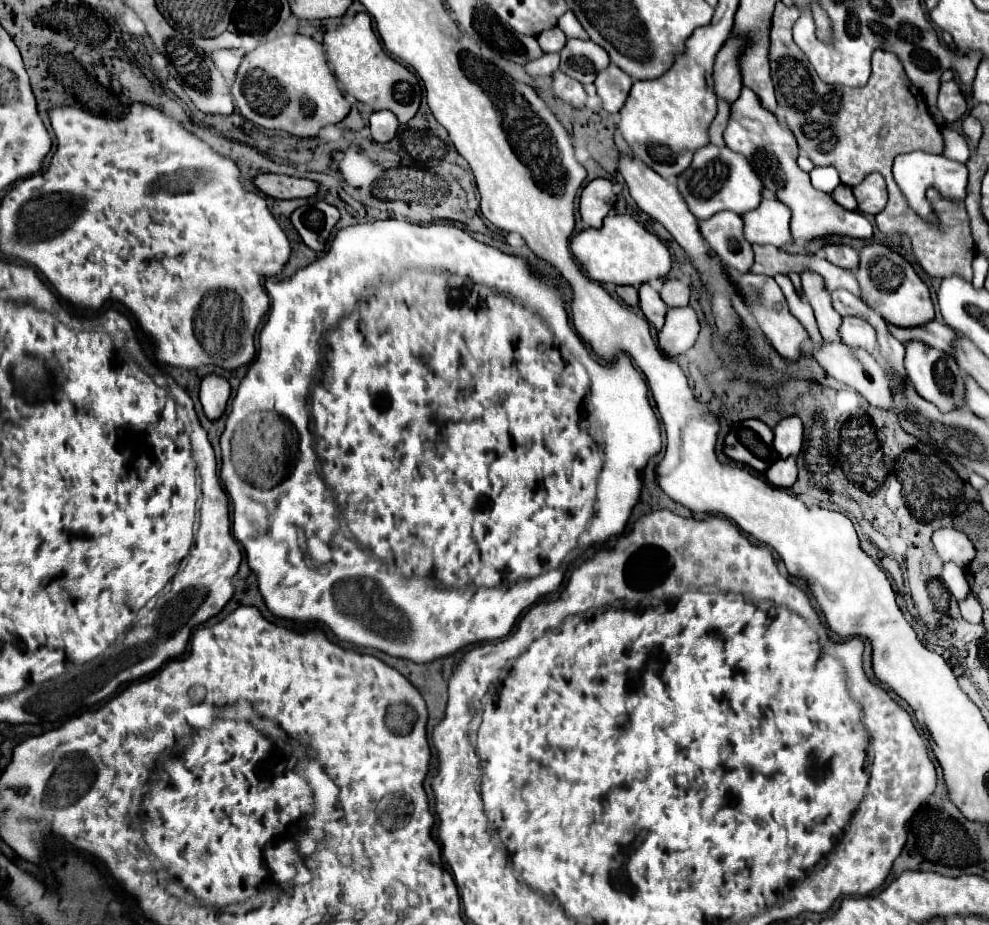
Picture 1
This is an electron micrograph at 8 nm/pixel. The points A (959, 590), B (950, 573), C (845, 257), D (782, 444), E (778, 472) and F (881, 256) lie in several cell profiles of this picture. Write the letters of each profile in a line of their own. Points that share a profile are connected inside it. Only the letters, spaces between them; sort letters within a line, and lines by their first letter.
A B
C
D
E
F

